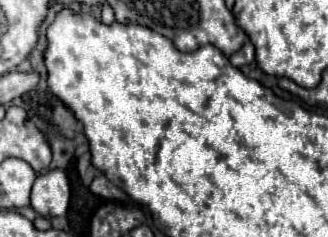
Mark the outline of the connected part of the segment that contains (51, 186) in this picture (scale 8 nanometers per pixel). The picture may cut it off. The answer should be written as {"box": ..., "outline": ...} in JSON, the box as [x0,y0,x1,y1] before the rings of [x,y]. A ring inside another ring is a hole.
{"box":[31,170,69,216],"outline":[[[63,170],[39,174],[31,190],[31,208],[41,216],[63,216],[69,208],[69,180]]]}

